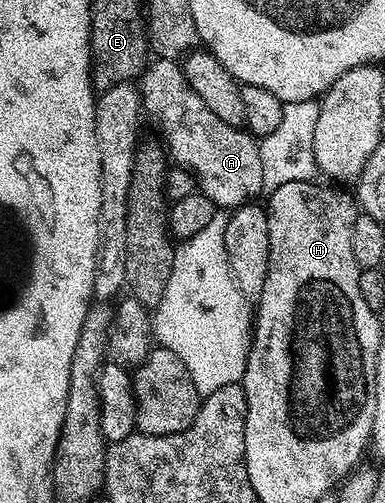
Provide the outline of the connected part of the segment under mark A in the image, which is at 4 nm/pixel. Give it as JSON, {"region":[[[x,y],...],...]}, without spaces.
{"region":[[[154,57],[146,65],[139,78],[139,89],[141,92],[141,104],[147,118],[157,125],[157,130],[161,133],[160,141],[163,143],[168,157],[173,158],[178,167],[184,167],[192,171],[196,179],[196,185],[200,193],[205,194],[218,208],[236,208],[246,205],[257,193],[265,190],[263,184],[263,160],[261,159],[261,147],[258,139],[254,138],[248,130],[240,126],[223,124],[199,96],[187,84],[187,80],[181,71],[180,61],[171,58]]]}

